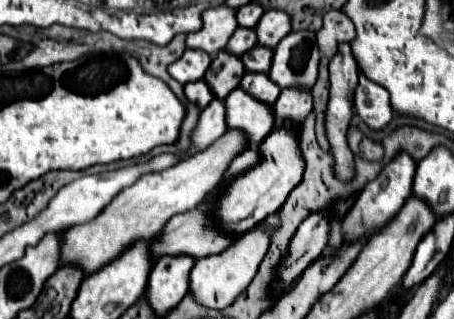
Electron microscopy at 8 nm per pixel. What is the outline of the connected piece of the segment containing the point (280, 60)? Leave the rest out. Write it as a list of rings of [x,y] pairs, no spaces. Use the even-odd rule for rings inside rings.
[[[292,31],[274,49],[270,79],[284,87],[312,87],[318,77],[316,31]]]

